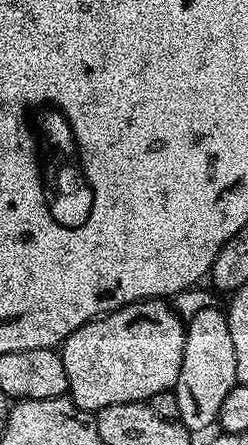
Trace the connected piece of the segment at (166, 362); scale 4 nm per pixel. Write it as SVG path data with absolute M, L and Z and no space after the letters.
M158 297L135 301L112 313L96 317L93 321L87 321L64 340L59 350L66 367L67 396L85 413L95 415L100 409L114 407L118 403L146 403L158 392L175 390L178 371L182 367L185 328L185 322L175 308L167 300Z

